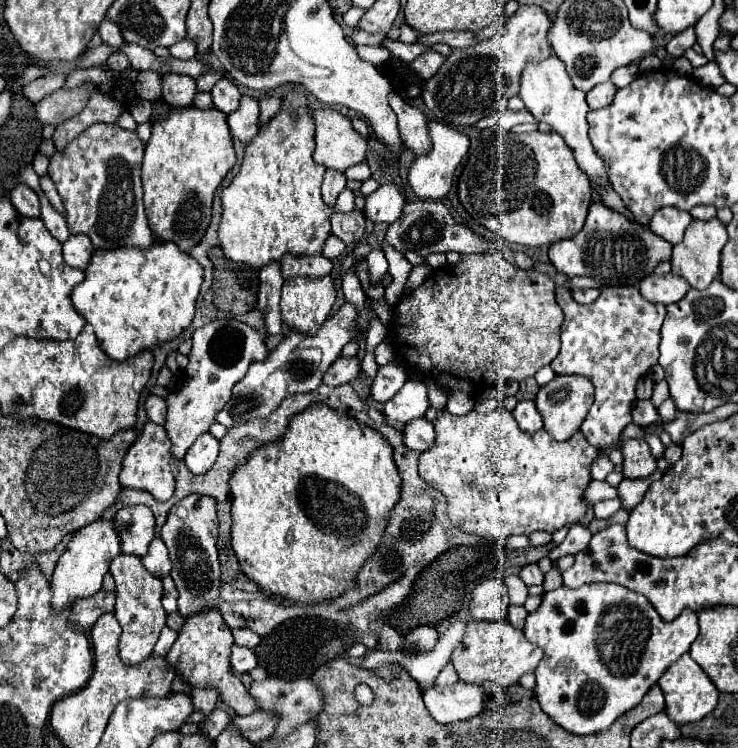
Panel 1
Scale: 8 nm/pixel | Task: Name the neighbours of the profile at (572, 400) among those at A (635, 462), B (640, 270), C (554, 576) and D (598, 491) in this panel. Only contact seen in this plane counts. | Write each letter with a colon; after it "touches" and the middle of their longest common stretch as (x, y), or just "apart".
A: apart
B: apart
C: apart
D: apart

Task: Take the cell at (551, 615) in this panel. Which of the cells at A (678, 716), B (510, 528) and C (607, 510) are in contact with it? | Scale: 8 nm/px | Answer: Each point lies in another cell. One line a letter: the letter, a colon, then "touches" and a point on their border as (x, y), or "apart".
A: touches (671, 664)
B: apart
C: apart

